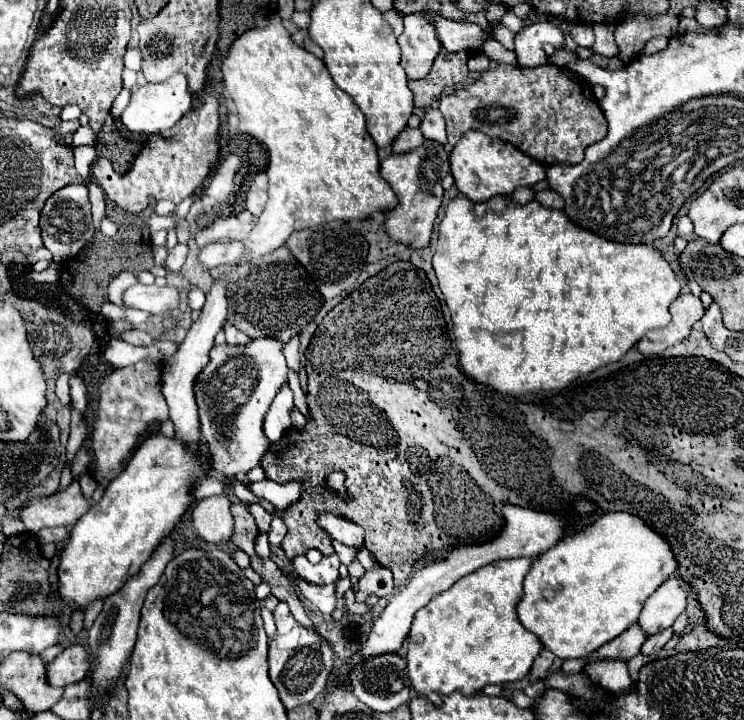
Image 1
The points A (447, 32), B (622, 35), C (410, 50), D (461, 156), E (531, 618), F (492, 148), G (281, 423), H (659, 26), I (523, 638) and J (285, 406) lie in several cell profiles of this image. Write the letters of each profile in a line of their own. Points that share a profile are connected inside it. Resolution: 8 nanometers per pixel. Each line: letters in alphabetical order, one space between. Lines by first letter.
A
B H
C
D F
E
G J
I

